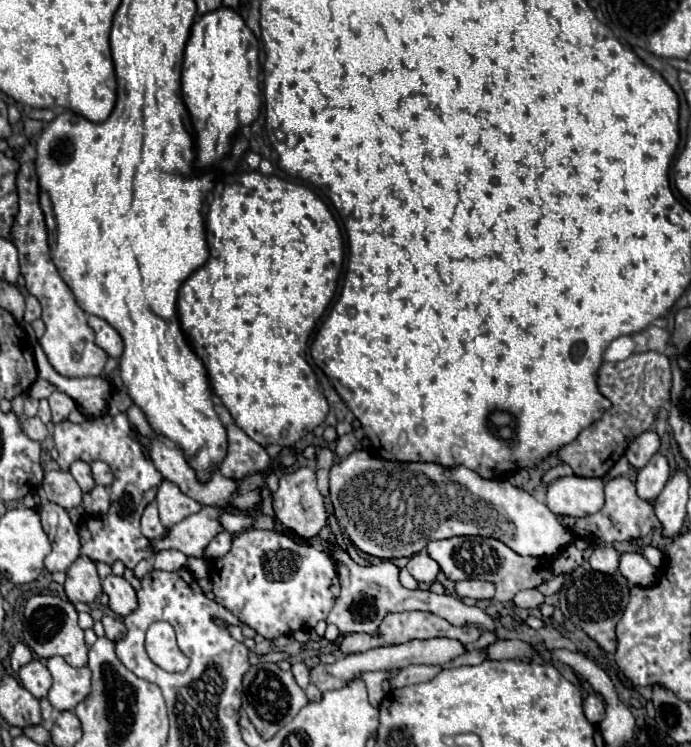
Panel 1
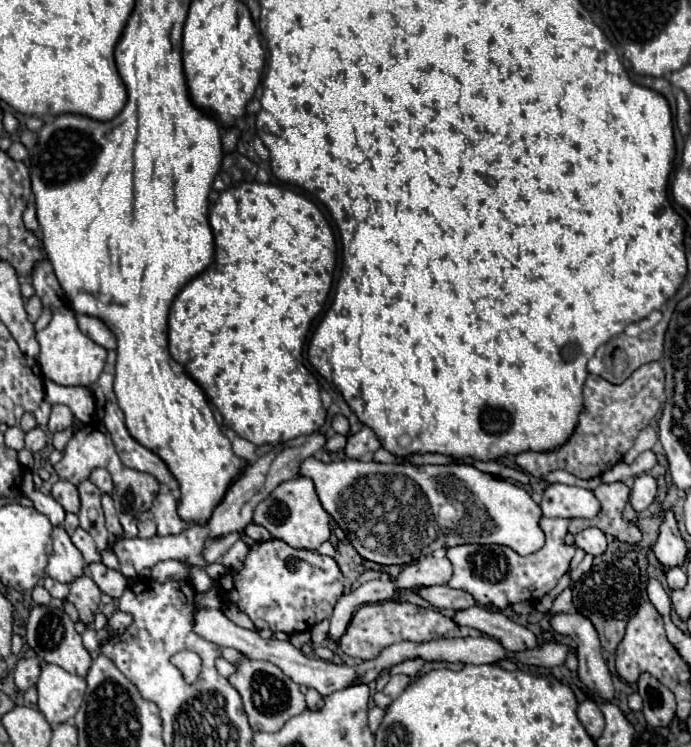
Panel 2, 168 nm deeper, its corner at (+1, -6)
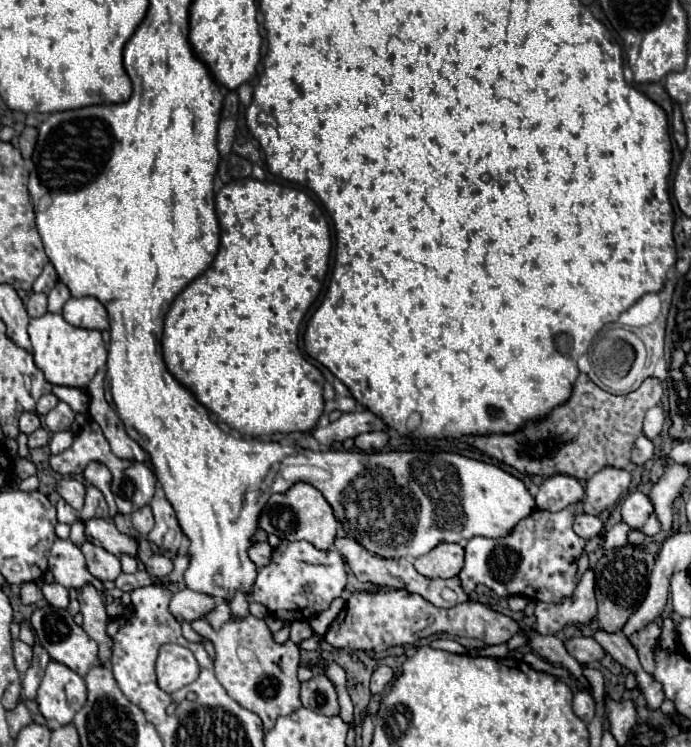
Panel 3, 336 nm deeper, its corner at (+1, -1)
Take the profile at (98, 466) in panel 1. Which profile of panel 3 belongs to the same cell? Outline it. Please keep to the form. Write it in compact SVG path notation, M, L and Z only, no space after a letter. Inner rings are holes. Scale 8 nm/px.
M93 461L93 463L89 463L87 469L83 471L83 479L85 479L87 483L95 485L95 487L105 495L105 501L107 501L107 505L109 505L111 517L117 515L117 507L115 507L113 493L111 493L111 471L109 471L105 465Z

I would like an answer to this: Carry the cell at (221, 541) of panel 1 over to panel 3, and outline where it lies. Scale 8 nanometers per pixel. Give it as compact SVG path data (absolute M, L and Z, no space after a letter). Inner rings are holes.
M253 541L251 547L249 547L249 559L257 565L257 567L263 567L263 563L269 563L269 557L271 557L271 545L265 543L265 541Z

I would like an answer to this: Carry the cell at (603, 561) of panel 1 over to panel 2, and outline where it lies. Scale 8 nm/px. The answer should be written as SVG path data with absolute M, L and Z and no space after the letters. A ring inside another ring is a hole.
M585 528L583 532L577 532L575 544L593 556L601 556L607 550L605 534L599 532L599 528Z

